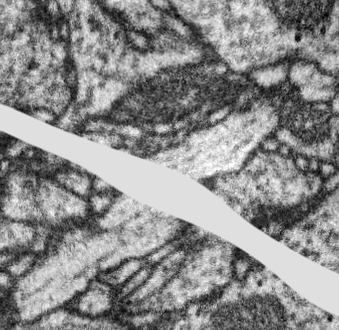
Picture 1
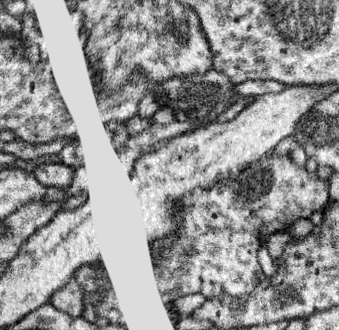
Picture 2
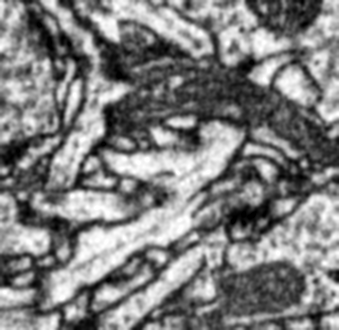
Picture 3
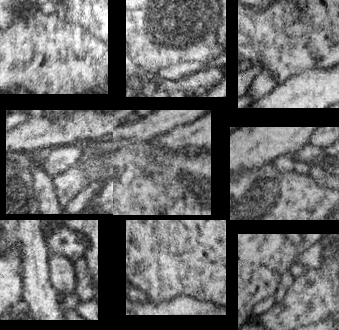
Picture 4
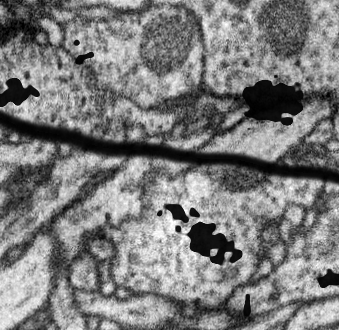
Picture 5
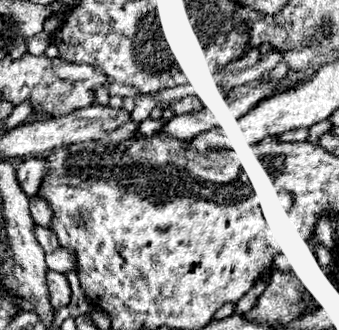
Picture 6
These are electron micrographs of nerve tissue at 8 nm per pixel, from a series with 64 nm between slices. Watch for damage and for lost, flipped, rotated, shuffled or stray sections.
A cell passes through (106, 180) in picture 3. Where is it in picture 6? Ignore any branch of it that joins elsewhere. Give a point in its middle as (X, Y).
(31, 172)

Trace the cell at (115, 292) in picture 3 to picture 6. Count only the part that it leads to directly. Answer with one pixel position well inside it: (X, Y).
(59, 289)

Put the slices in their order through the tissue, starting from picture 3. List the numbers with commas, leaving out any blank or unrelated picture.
3, 1, 2, 5, 4, 6

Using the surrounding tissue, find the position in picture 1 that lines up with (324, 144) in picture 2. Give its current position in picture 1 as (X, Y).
(315, 137)

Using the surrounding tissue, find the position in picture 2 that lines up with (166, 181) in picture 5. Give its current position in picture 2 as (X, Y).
(173, 196)

